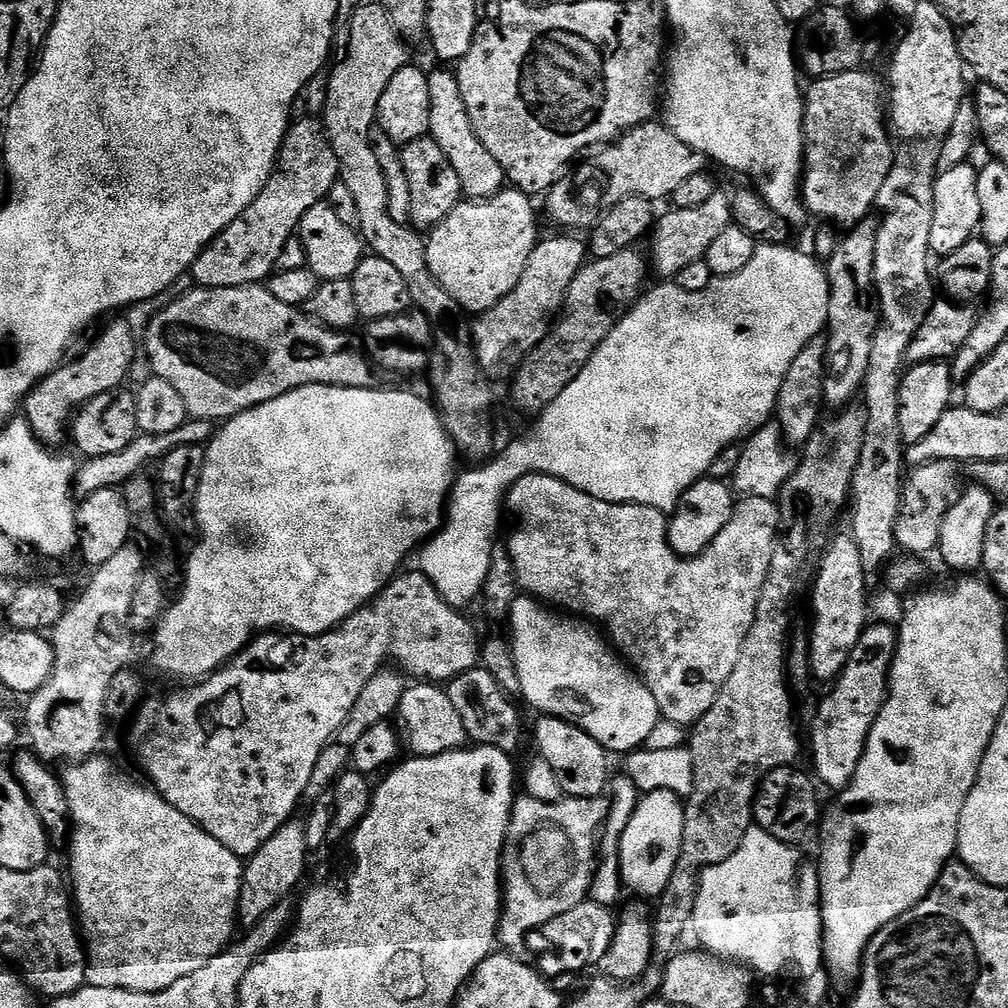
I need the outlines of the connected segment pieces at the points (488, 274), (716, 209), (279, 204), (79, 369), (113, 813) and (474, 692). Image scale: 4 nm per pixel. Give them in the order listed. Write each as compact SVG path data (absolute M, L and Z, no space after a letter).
M515 186L505 187L497 196L489 196L487 200L463 201L465 204L449 207L448 215L439 221L440 225L427 237L427 255L429 270L436 280L460 303L464 310L479 314L493 308L506 294L510 294L518 286L522 274L534 254L536 245L541 239L540 224L536 221L536 208L533 197L520 191Z
M718 190L714 198L710 198L703 206L673 207L671 211L659 217L652 232L652 239L654 238L652 268L666 280L673 279L690 264L705 259L719 235L733 227L734 200L731 195L727 196L724 190Z
M300 124L297 128L295 125L284 138L279 163L276 165L276 171L268 179L268 185L260 191L258 198L254 198L254 202L247 210L238 214L238 218L234 218L234 222L230 222L226 230L219 232L206 245L200 257L192 263L190 273L195 283L201 288L241 288L247 284L260 284L267 281L268 277L277 271L283 247L289 239L297 235L306 210L327 201L332 187L335 186L336 180L338 184L341 176L340 159L334 151L330 150L329 141L324 138L320 140L312 124Z
M120 318L107 321L109 324L105 326L104 333L77 360L69 359L59 368L55 368L28 393L22 412L41 444L57 446L56 444L62 443L69 435L70 425L76 413L86 402L90 402L96 396L116 391L129 379L132 364L138 357L136 351L138 332L129 319L116 319Z
M104 754L88 757L86 760L73 763L68 773L63 773L66 798L70 798L72 814L72 876L70 872L70 888L74 893L74 908L82 917L82 924L88 927L86 932L86 959L88 962L87 983L94 988L117 988L118 990L134 990L135 992L161 992L166 986L174 986L178 978L186 978L194 974L207 960L214 958L233 943L238 929L238 913L240 911L240 895L244 889L244 871L246 864L224 846L218 838L214 838L207 830L196 824L182 810L178 810L147 783L135 784L126 773Z
M477 666L451 681L449 693L455 700L467 727L480 738L484 746L501 748L503 752L515 753L515 748L524 740L524 720L520 708L511 700L509 693L498 682L489 668Z

